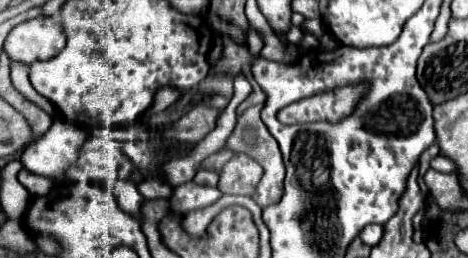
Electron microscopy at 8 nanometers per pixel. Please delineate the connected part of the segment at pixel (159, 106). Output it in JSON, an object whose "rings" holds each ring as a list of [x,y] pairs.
{"rings":[[[160,89],[156,93],[156,99],[154,99],[154,105],[152,105],[152,113],[160,113],[164,111],[166,107],[170,107],[182,93],[176,91],[176,89]]]}

